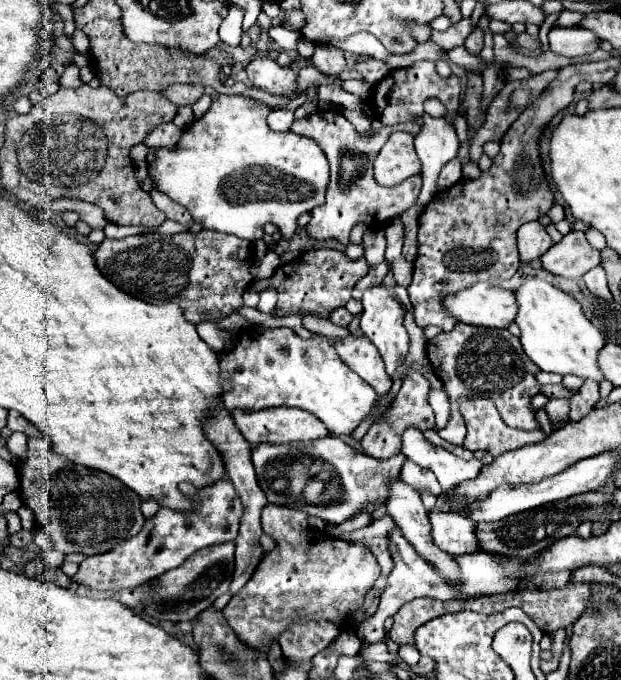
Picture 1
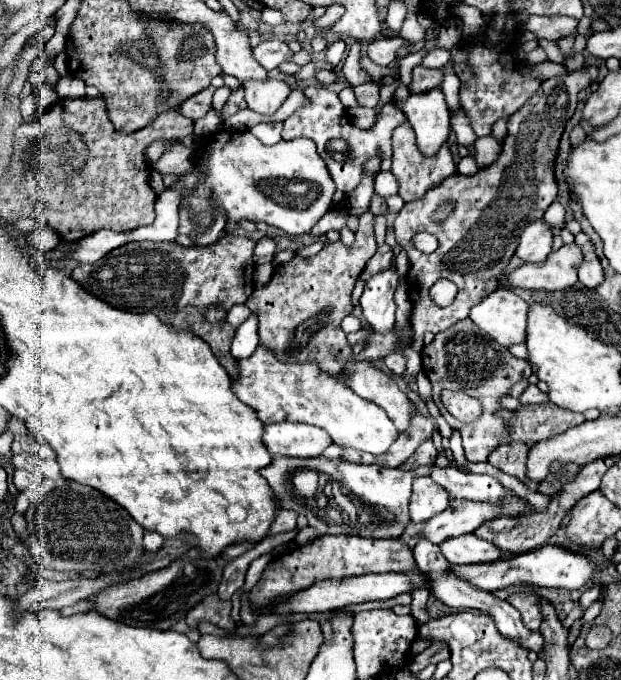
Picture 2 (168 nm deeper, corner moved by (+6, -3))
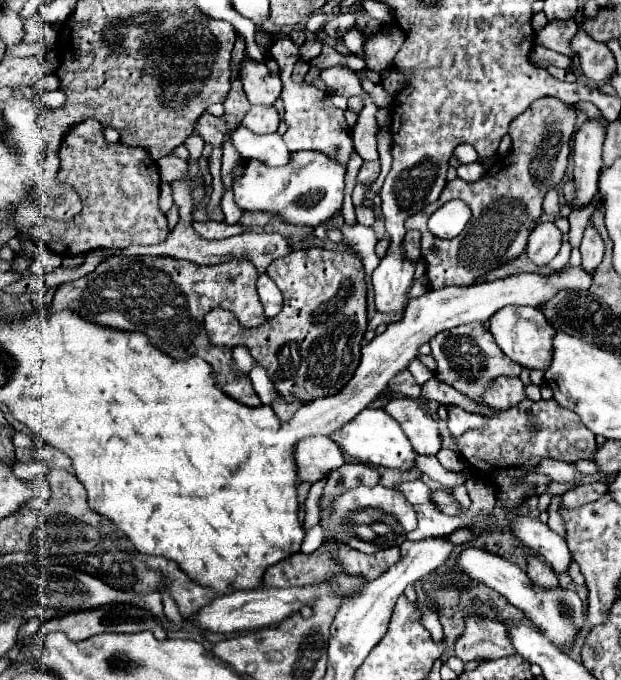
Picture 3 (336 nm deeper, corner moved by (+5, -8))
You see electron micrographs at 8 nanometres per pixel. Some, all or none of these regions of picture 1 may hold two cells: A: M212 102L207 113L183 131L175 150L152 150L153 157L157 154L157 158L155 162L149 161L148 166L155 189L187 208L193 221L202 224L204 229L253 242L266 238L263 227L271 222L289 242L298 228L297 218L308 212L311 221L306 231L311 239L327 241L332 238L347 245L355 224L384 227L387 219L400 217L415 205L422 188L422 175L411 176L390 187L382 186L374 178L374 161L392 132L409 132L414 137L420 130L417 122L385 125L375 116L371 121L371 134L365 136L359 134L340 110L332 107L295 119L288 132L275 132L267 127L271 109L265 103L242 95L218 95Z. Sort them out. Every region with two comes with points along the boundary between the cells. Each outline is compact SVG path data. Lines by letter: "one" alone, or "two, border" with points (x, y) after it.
A: two, border (289, 131), (310, 137), (320, 147), (329, 167), (325, 199), (320, 206), (309, 212)

